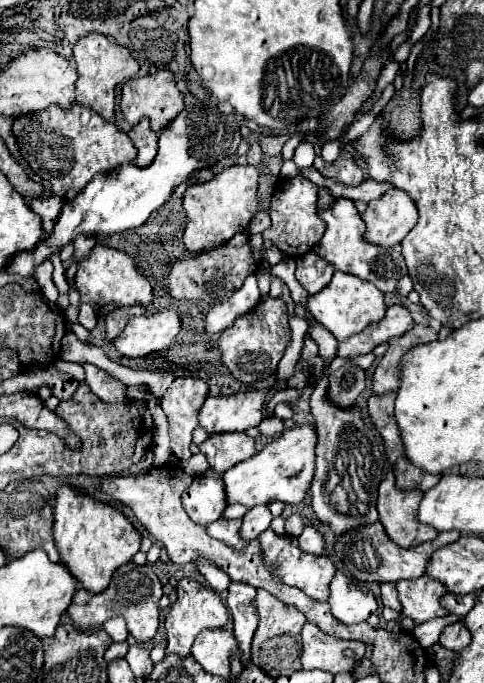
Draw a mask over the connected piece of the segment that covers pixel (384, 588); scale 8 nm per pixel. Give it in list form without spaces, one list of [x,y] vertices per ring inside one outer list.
[[[383,582],[383,584],[379,584],[379,586],[381,586],[381,602],[383,602],[383,606],[399,610],[399,600],[397,600],[395,584],[387,584],[387,582]]]

